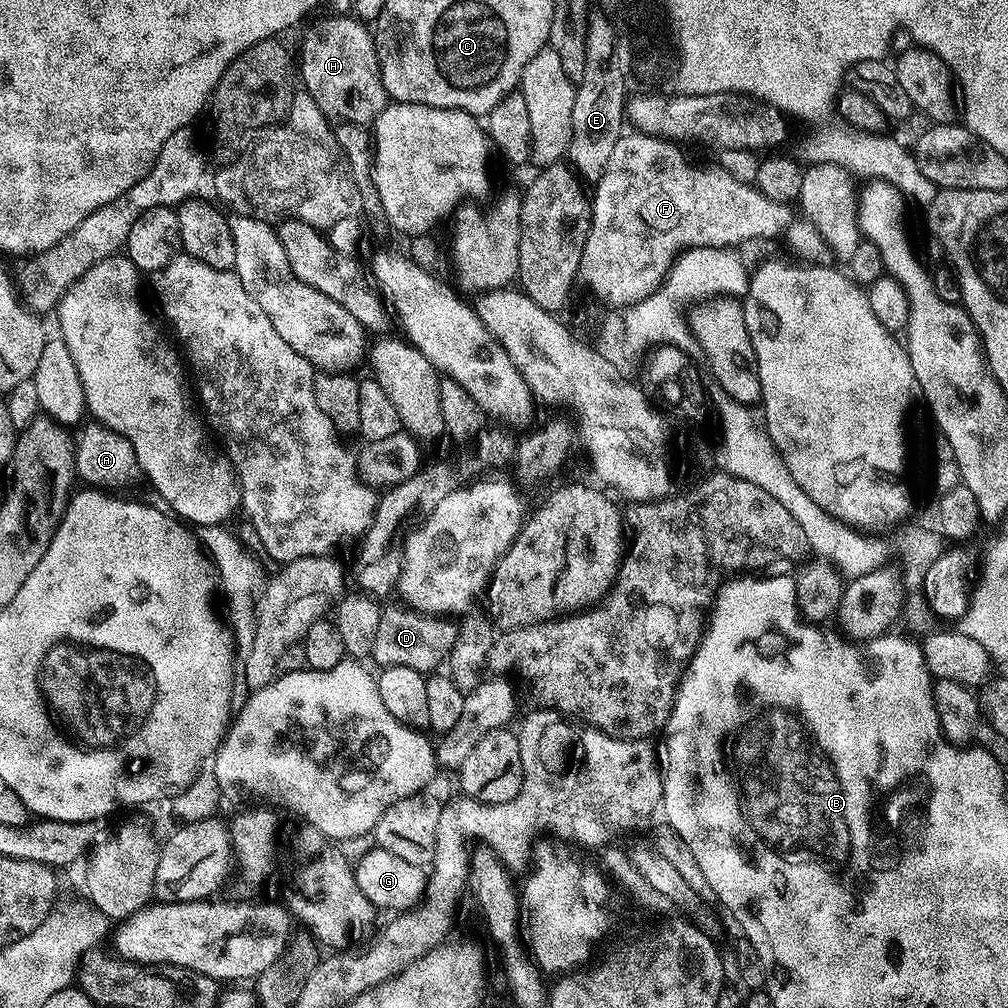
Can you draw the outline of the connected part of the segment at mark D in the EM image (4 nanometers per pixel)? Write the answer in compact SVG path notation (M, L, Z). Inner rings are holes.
M407 606L400 608L385 607L380 613L378 630L374 637L371 663L380 664L381 669L390 666L410 666L410 670L428 674L433 671L432 664L441 663L440 658L440 635L444 632L443 651L448 653L454 649L457 633L457 625L451 619L425 616L423 613L414 612Z

